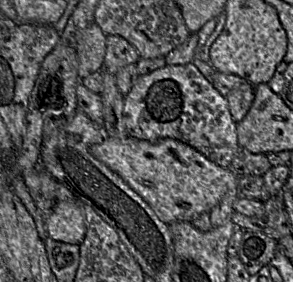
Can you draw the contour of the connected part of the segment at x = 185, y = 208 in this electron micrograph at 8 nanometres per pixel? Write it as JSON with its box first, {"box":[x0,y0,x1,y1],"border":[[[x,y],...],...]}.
{"box":[89,136,239,225],"border":[[[129,136],[105,137],[100,144],[89,148],[91,155],[118,174],[153,209],[161,221],[170,225],[177,221],[192,222],[202,213],[208,213],[230,191],[238,189],[239,177],[229,168],[223,168],[207,159],[190,145],[172,138],[145,141]]]}

